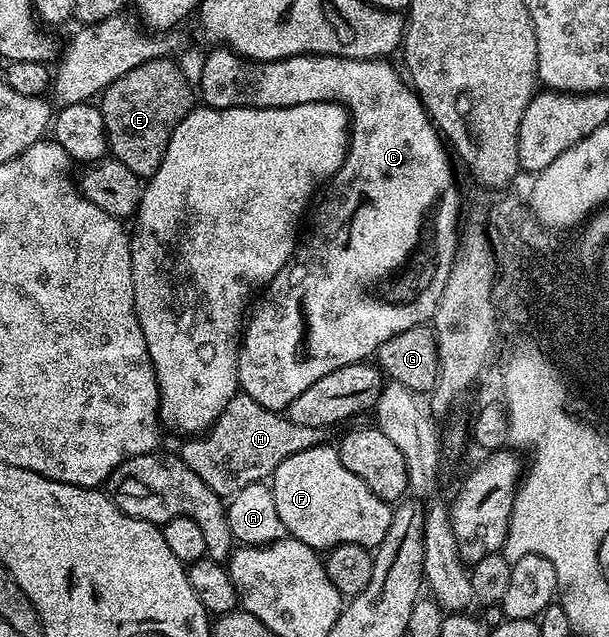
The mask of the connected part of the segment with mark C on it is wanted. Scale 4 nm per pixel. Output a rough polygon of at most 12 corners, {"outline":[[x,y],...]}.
{"outline":[[214,47],[210,108],[344,104],[352,142],[243,328],[284,413],[432,321],[446,141],[385,58]]}

